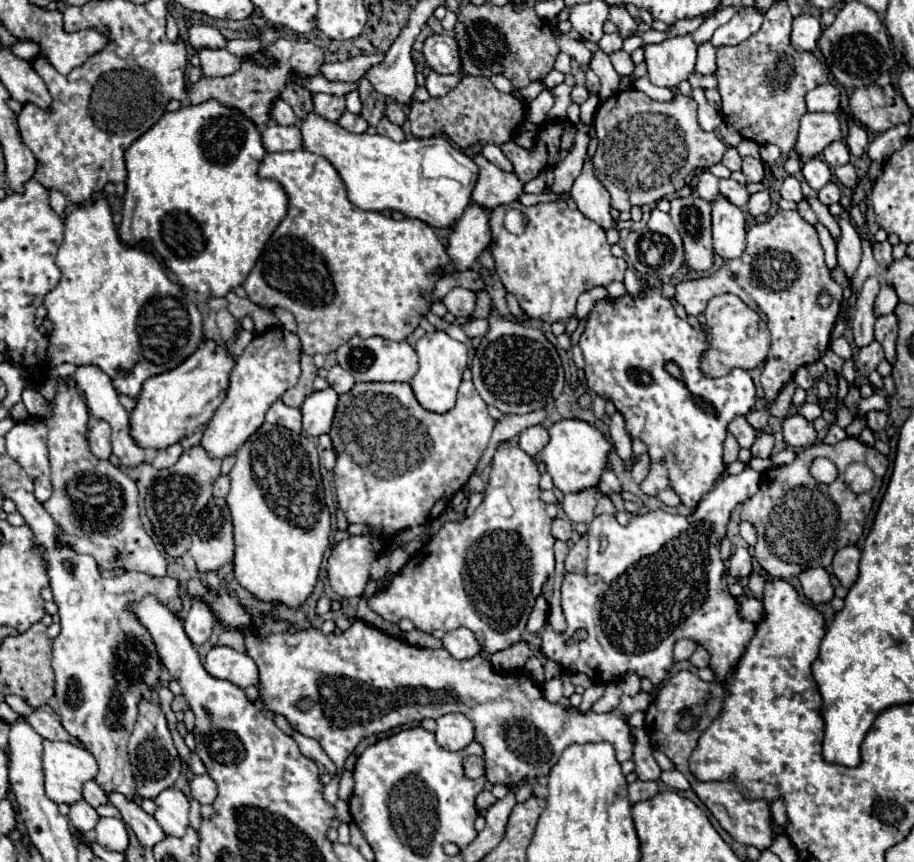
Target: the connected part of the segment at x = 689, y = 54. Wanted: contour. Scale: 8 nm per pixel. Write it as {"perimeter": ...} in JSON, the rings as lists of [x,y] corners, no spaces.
{"perimeter":[[[679,35],[657,45],[643,45],[649,81],[659,87],[677,87],[695,69],[693,35]]]}

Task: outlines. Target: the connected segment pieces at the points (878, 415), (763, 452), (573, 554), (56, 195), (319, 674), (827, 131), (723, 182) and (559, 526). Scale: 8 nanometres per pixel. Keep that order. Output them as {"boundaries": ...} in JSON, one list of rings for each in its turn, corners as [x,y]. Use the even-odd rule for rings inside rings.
{"boundaries":[[[[869,411],[865,417],[867,417],[867,427],[871,431],[881,431],[887,423],[887,413],[885,411]]],[[[761,433],[749,451],[751,451],[751,457],[767,459],[771,449],[773,449],[773,435],[771,433]]],[[[581,535],[565,559],[565,569],[569,573],[581,573],[585,569],[585,557],[587,557],[587,535]]],[[[49,191],[49,205],[53,207],[55,213],[63,215],[65,209],[67,209],[67,199],[59,191]]],[[[197,577],[187,579],[185,585],[183,585],[183,591],[185,591],[185,595],[189,595],[189,597],[193,597],[193,599],[197,599],[197,601],[207,603],[209,609],[211,609],[211,613],[215,615],[215,619],[217,619],[223,627],[229,627],[229,629],[233,629],[233,631],[241,631],[241,633],[243,633],[245,653],[247,653],[247,655],[257,663],[257,667],[259,667],[259,683],[257,683],[257,689],[259,689],[259,699],[263,701],[265,709],[269,709],[269,711],[275,713],[275,715],[283,715],[283,717],[289,721],[289,725],[293,725],[301,735],[319,741],[321,749],[323,749],[323,751],[327,753],[327,757],[337,765],[337,777],[333,777],[331,782],[323,789],[324,799],[329,805],[335,805],[335,801],[339,799],[337,791],[341,781],[341,773],[343,773],[345,759],[353,753],[353,749],[361,743],[361,739],[365,739],[365,737],[369,737],[369,735],[385,733],[385,731],[389,731],[389,729],[393,729],[393,727],[397,727],[397,725],[421,721],[421,719],[425,719],[425,717],[437,719],[437,717],[439,717],[439,711],[461,711],[463,715],[467,715],[467,717],[471,719],[473,729],[475,729],[475,739],[483,745],[483,751],[485,751],[485,763],[487,763],[487,773],[485,773],[485,777],[487,777],[487,781],[491,781],[493,785],[497,783],[497,785],[509,787],[509,785],[519,785],[519,783],[525,781],[525,779],[533,779],[533,777],[547,775],[547,773],[551,771],[551,767],[559,761],[559,755],[561,755],[569,745],[573,745],[573,743],[607,741],[607,743],[611,743],[611,745],[615,747],[615,751],[617,751],[617,761],[619,761],[619,763],[631,759],[631,753],[633,753],[631,725],[629,725],[625,719],[621,719],[621,717],[615,715],[615,713],[601,713],[601,715],[599,715],[599,713],[587,713],[587,715],[581,715],[581,711],[577,711],[577,709],[573,709],[573,707],[565,709],[565,707],[561,707],[561,705],[553,705],[553,703],[545,701],[541,689],[539,689],[537,685],[533,685],[529,677],[525,677],[523,673],[517,673],[517,675],[501,675],[501,673],[497,673],[497,671],[491,667],[491,663],[489,663],[487,659],[483,659],[481,655],[475,655],[475,657],[465,659],[465,661],[457,661],[457,659],[451,659],[451,655],[449,655],[445,649],[419,649],[419,647],[413,647],[413,645],[409,645],[409,643],[405,643],[405,641],[401,641],[401,639],[397,639],[397,637],[391,637],[391,635],[379,631],[377,627],[373,627],[373,625],[369,625],[369,623],[365,623],[365,621],[355,621],[355,623],[353,623],[347,631],[343,631],[341,635],[335,635],[335,633],[323,635],[323,633],[321,633],[319,629],[315,629],[315,627],[297,629],[297,633],[289,633],[289,627],[291,627],[291,625],[289,625],[287,621],[283,621],[283,619],[273,619],[271,615],[257,619],[245,605],[241,605],[241,603],[239,603],[235,597],[231,597],[227,591],[221,591],[221,593],[219,593],[219,591],[211,591],[211,589],[209,589],[201,579],[197,579]],[[301,697],[311,697],[311,699],[315,701],[315,705],[313,705],[309,711],[299,711],[299,709],[295,707],[295,703],[297,703],[297,699],[301,699]]],[[[807,113],[801,117],[793,149],[803,157],[817,157],[835,139],[841,139],[841,121],[835,113]]],[[[719,179],[719,193],[737,207],[743,207],[749,201],[749,193],[745,191],[745,185],[733,179]]],[[[553,519],[553,535],[555,539],[561,539],[561,541],[569,541],[571,535],[573,535],[573,527],[569,521],[565,519]]]]}

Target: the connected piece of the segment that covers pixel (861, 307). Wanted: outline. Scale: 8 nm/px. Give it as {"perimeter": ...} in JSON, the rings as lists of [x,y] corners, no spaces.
{"perimeter":[[[869,277],[863,287],[861,293],[855,297],[855,313],[851,319],[851,331],[853,331],[853,341],[857,345],[857,349],[869,345],[875,337],[873,337],[873,323],[875,323],[875,313],[873,313],[873,303],[875,303],[875,295],[879,293],[879,279],[877,277]]]}

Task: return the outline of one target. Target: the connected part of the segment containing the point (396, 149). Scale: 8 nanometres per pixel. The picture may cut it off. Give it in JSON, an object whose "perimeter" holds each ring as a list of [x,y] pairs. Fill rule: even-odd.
{"perimeter":[[[315,111],[305,119],[299,119],[297,127],[301,131],[303,149],[323,155],[337,169],[345,183],[349,201],[359,209],[391,209],[421,219],[431,227],[451,227],[471,203],[475,177],[467,177],[461,167],[475,167],[475,163],[445,137],[411,137],[403,143],[395,143],[379,133],[351,133],[339,123],[319,117]]]}

